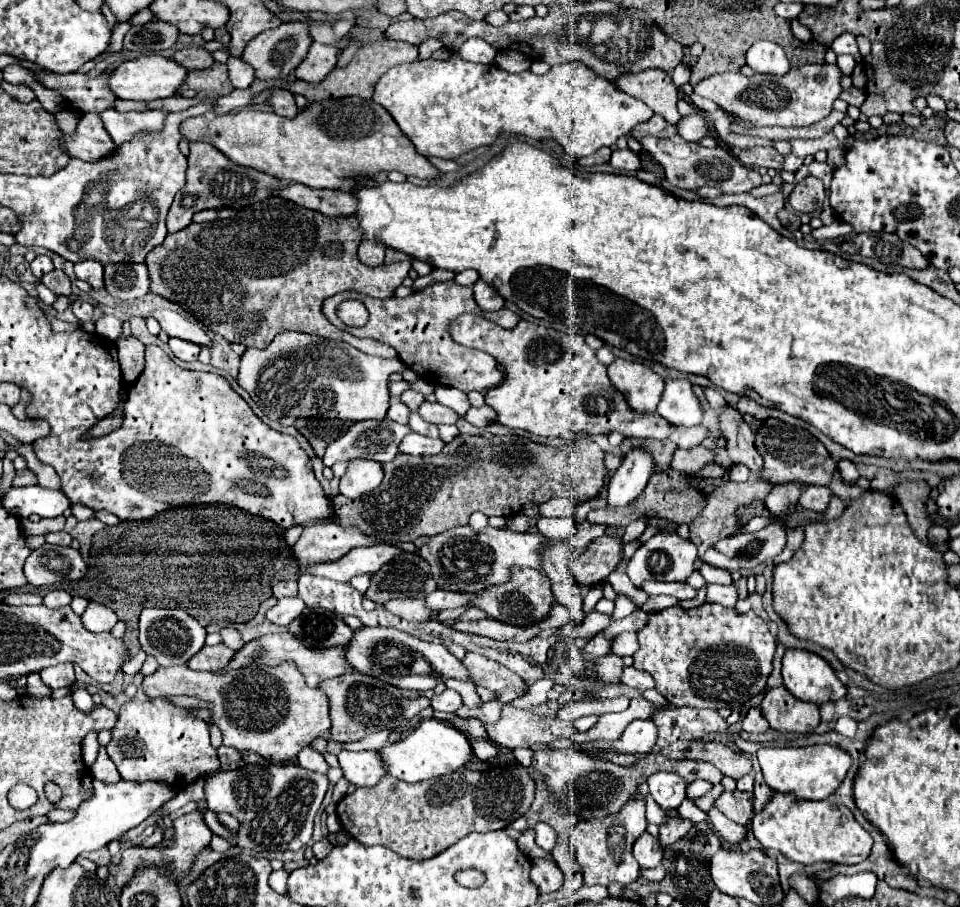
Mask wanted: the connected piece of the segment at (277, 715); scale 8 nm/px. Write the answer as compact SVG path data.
M292 662L278 664L278 668L256 668L256 664L250 664L226 674L194 672L186 664L158 668L158 672L144 678L142 688L148 698L166 694L194 694L210 704L208 710L212 722L222 730L224 746L252 750L266 760L272 758L276 764L294 760L306 744L330 730L326 694L320 688L310 688L304 674Z

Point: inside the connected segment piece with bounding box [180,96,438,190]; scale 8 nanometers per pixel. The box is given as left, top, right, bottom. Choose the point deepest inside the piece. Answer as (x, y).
(328, 144)

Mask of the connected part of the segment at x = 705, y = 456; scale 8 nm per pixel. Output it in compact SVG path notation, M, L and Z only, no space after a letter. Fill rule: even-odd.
M694 446L690 450L676 450L672 458L672 468L678 472L694 472L700 470L704 464L712 462L714 454L704 446Z

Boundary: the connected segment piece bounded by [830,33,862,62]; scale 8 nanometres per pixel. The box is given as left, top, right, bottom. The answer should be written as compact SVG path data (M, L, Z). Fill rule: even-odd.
M840 34L840 36L832 42L830 48L832 48L837 55L852 54L852 56L856 58L856 62L862 62L862 56L860 56L860 52L858 52L856 36L853 34Z

